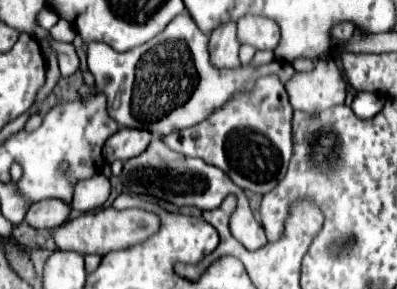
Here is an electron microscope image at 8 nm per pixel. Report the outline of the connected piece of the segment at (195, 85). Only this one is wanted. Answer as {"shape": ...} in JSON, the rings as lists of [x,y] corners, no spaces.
{"shape":[[[190,16],[174,18],[156,38],[128,52],[116,52],[104,42],[91,42],[87,65],[98,92],[106,94],[110,116],[126,128],[146,128],[152,134],[170,134],[202,122],[212,110],[220,108],[236,92],[250,90],[260,76],[276,74],[288,82],[294,74],[288,62],[270,62],[260,68],[242,66],[236,70],[216,70],[208,60],[208,36],[200,32]]]}

